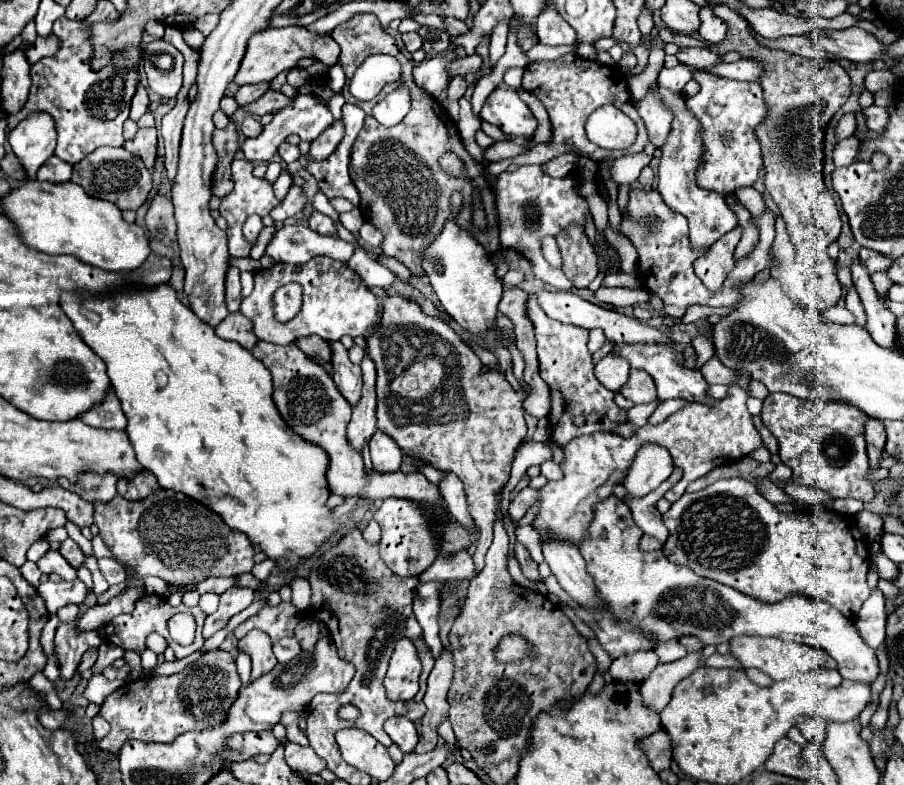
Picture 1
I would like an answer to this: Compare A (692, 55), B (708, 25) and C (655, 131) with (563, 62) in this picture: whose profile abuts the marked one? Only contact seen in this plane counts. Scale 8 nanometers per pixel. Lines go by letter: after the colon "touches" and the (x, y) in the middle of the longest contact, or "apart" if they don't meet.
A: apart
B: apart
C: touches (644, 123)

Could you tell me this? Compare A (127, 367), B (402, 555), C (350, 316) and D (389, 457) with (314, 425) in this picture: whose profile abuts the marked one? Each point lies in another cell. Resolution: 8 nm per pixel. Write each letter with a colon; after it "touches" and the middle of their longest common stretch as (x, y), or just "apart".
A: touches (286, 423)
B: touches (410, 499)
C: touches (276, 343)
D: touches (385, 473)

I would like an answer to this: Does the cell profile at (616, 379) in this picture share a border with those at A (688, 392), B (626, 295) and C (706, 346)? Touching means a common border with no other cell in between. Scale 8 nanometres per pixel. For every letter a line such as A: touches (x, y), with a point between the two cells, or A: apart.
A: touches (621, 359)
B: apart
C: apart

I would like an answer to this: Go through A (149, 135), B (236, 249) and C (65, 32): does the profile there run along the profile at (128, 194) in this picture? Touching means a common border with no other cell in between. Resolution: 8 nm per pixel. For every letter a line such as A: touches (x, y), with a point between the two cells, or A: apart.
A: touches (137, 157)
B: apart
C: touches (94, 150)

